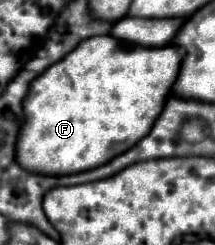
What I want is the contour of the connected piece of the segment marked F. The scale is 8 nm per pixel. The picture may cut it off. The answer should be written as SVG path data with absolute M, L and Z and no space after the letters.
M109 34L91 36L91 38L83 40L71 54L67 54L55 66L45 70L39 78L35 78L35 82L31 82L27 102L23 102L23 134L19 134L19 162L23 162L23 166L31 166L31 170L43 170L43 174L73 174L73 172L85 172L85 170L93 170L101 164L107 164L115 156L133 148L139 142L139 138L143 138L143 134L147 134L147 130L151 130L153 122L161 114L165 100L171 94L171 88L179 74L181 58L183 58L183 52L177 46L159 46L159 48L157 46L135 46L135 44L125 44L121 40L117 42Z

